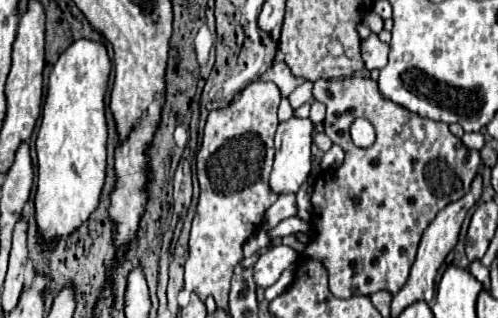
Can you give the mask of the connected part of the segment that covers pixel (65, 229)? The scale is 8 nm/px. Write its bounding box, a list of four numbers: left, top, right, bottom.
[35,39,111,241]

